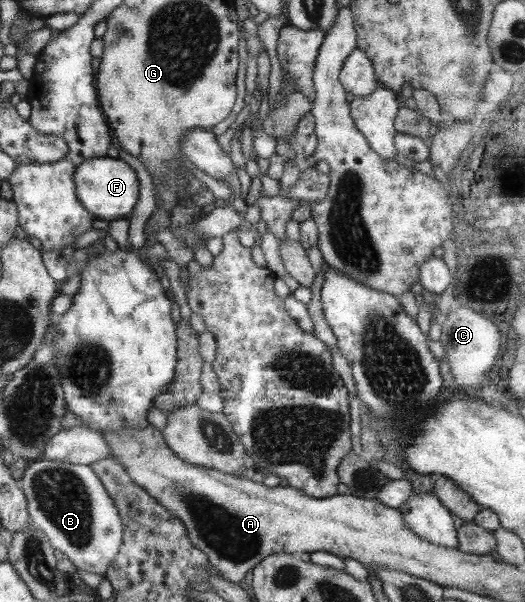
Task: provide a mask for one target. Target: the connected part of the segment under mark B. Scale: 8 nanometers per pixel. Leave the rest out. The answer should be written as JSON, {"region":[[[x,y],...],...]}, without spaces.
{"region":[[[49,459],[29,463],[19,481],[28,502],[32,525],[43,530],[54,549],[63,552],[77,569],[104,575],[124,543],[124,523],[112,496],[90,465]]]}

